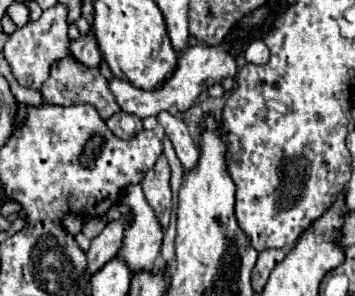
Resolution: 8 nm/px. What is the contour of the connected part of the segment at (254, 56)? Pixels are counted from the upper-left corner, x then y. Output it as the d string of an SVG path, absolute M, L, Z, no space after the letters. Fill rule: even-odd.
M254 39L250 45L248 45L248 49L246 49L246 61L248 63L256 63L256 65L262 65L262 63L266 63L268 61L268 57L270 57L270 51L268 51L268 47L264 45L264 41L262 39Z

